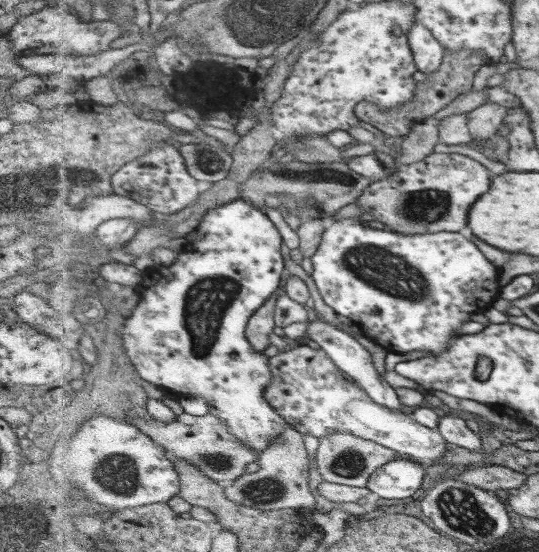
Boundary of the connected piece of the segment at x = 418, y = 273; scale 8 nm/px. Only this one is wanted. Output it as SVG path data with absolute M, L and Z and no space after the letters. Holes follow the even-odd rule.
M352 217L349 219L341 219L341 221L332 221L332 224L329 225L329 227L326 229L323 239L323 244L321 245L321 248L317 251L317 254L314 254L314 256L312 257L314 263L313 277L319 288L319 291L321 292L324 300L326 301L326 304L331 306L338 314L342 314L353 320L355 324L357 324L361 328L361 330L364 332L367 338L371 338L375 343L383 347L387 352L391 352L391 353L397 352L399 354L407 354L408 352L422 351L422 352L432 353L432 356L433 355L437 356L437 355L441 355L442 353L447 353L447 351L451 349L451 345L453 345L454 340L459 339L459 337L462 336L459 330L461 330L461 328L463 328L463 326L465 326L467 322L471 322L471 320L473 320L473 314L481 313L483 310L489 310L489 308L491 308L493 304L495 304L495 300L497 300L497 298L501 296L501 292L499 292L499 290L501 290L501 284L499 284L499 280L501 280L501 268L497 268L497 266L495 266L495 264L493 264L493 262L491 262L491 260L489 260L489 258L487 258L487 256L485 256L485 254L481 252L481 248L479 248L479 246L477 246L477 244L475 244L473 240L469 240L469 238L465 238L463 234L455 234L455 232L437 232L435 234L403 234L402 231L393 231L390 228L373 229L372 227L369 227L367 223L368 223L367 221L359 220L358 217ZM477 278L479 278L479 294L483 292L483 298L479 296L479 302L481 302L481 304L473 304L473 302L471 302L471 296L467 294L467 292L471 292L471 290L475 290L475 282L477 282Z

